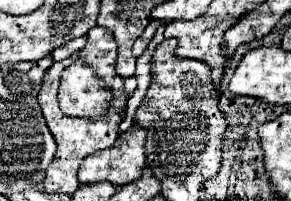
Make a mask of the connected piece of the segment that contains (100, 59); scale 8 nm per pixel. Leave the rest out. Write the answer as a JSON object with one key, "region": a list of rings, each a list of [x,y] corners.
{"region":[[[93,27],[87,35],[85,47],[79,51],[79,59],[89,61],[89,65],[97,71],[97,75],[111,85],[113,101],[117,101],[117,95],[123,93],[123,83],[115,83],[115,63],[117,63],[117,43],[113,39],[113,33],[105,27]]]}

